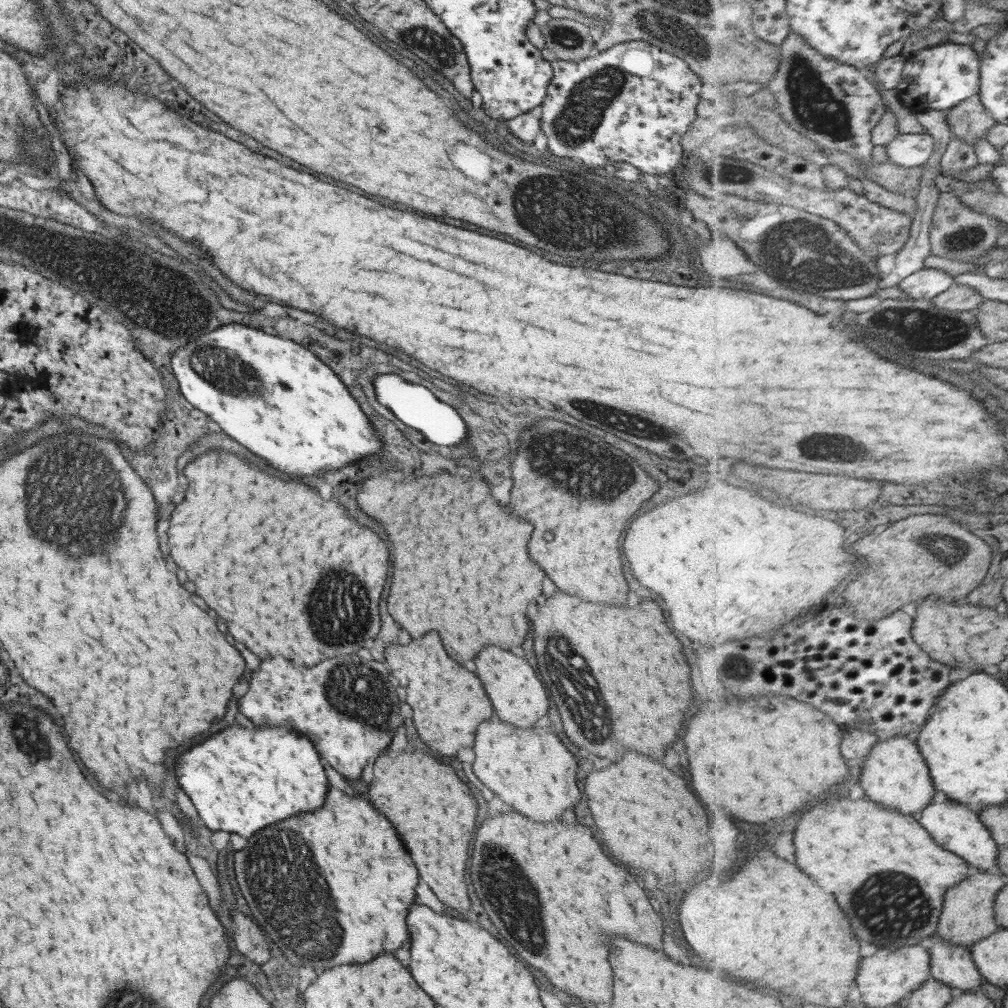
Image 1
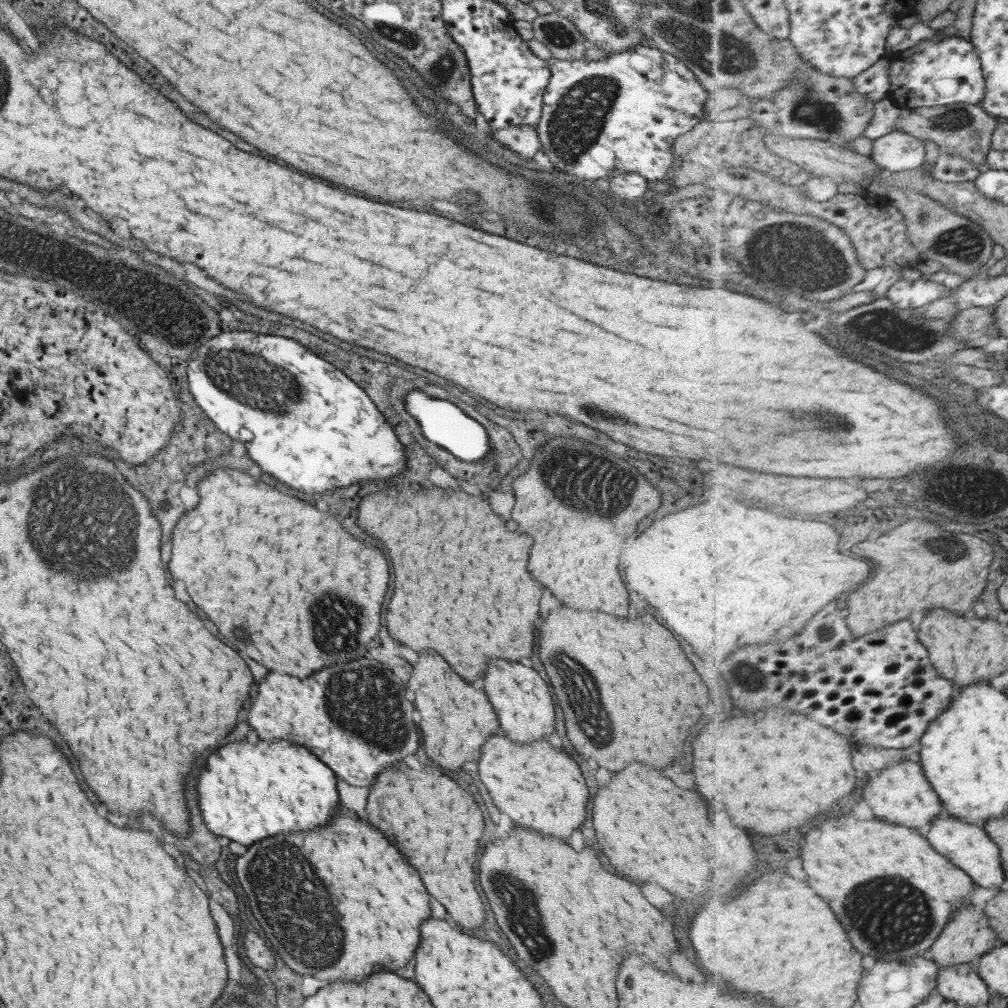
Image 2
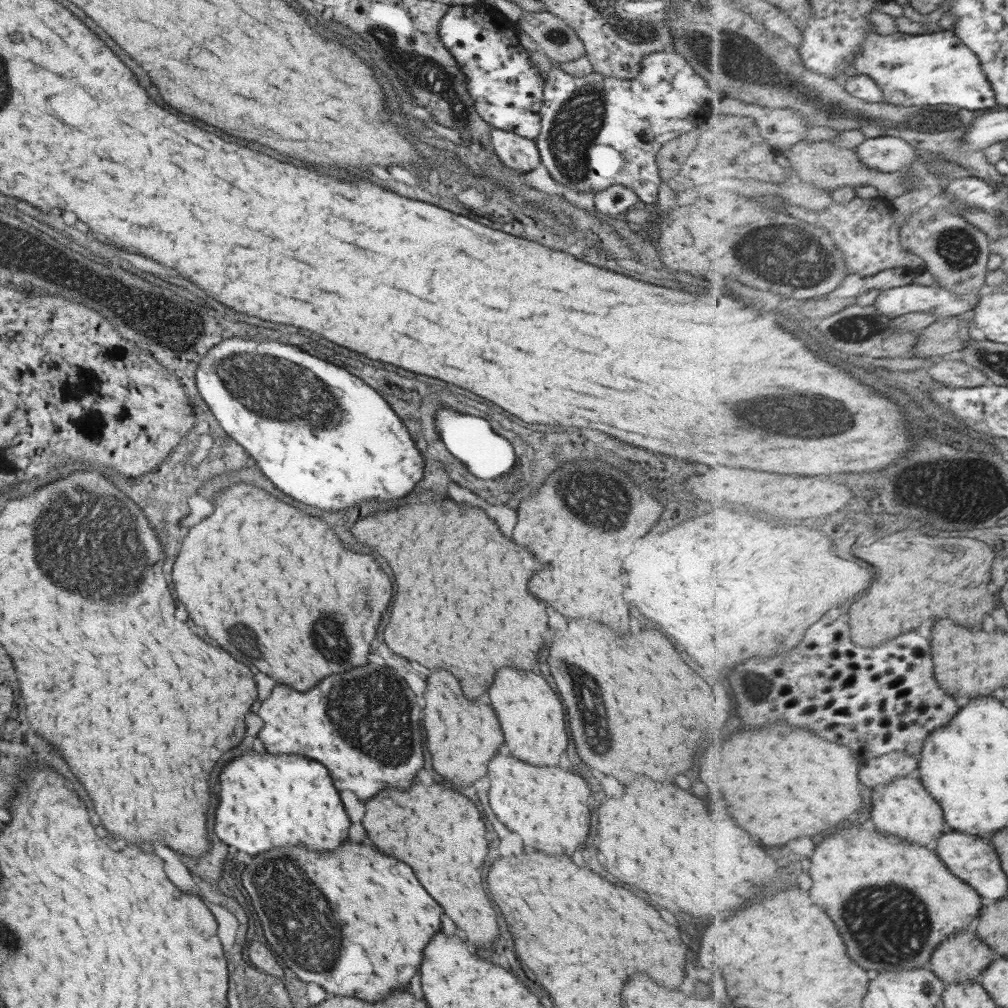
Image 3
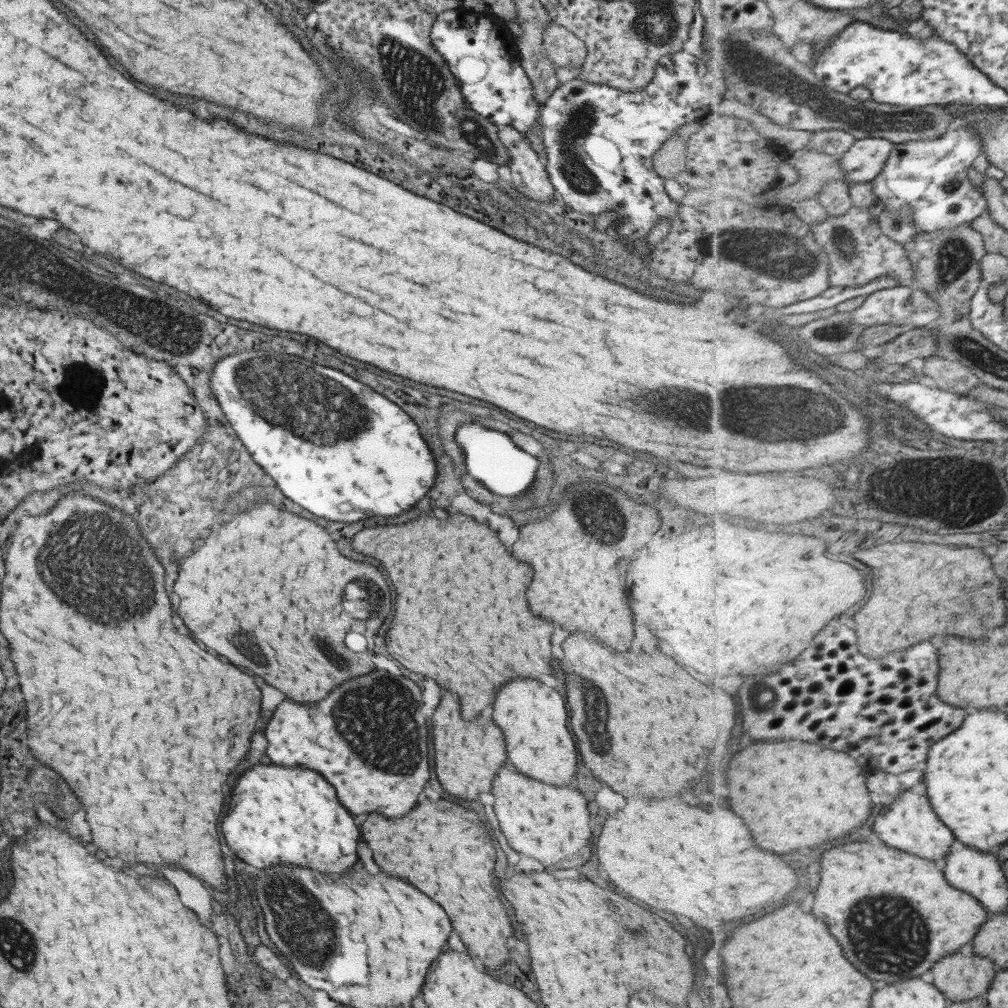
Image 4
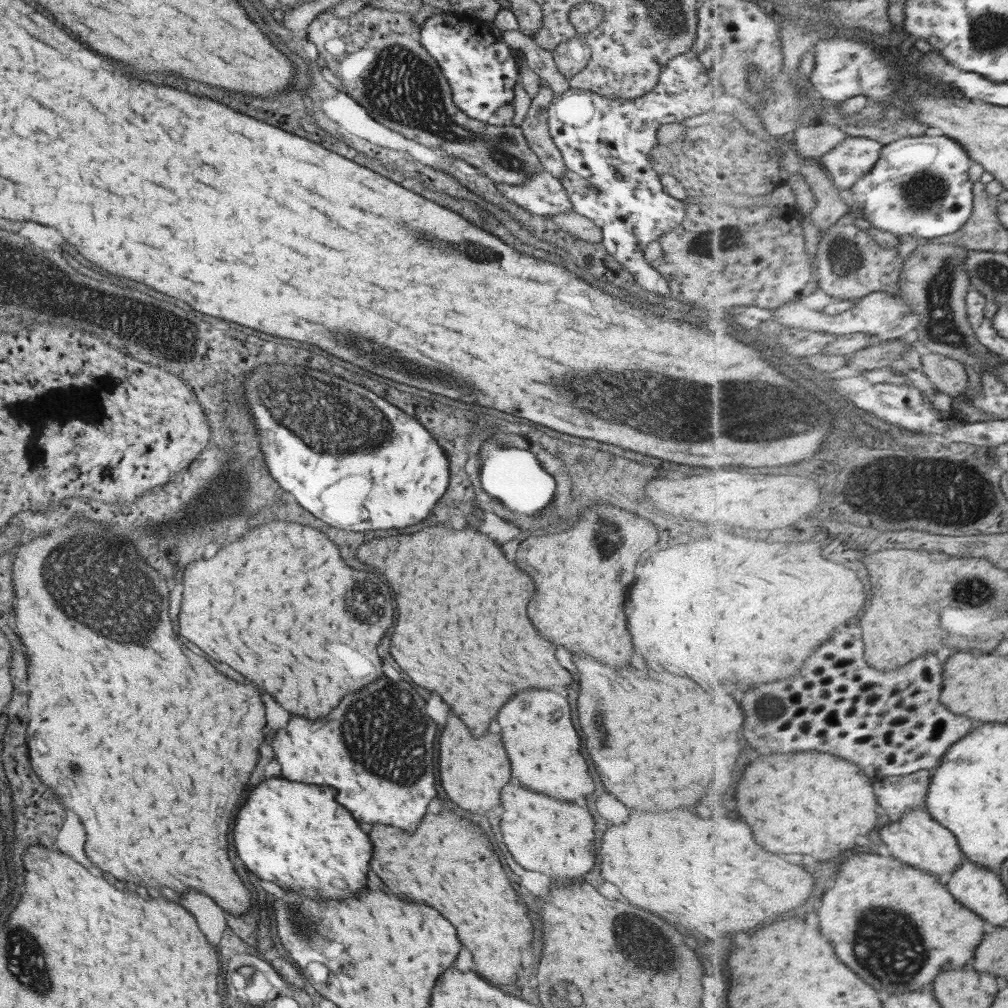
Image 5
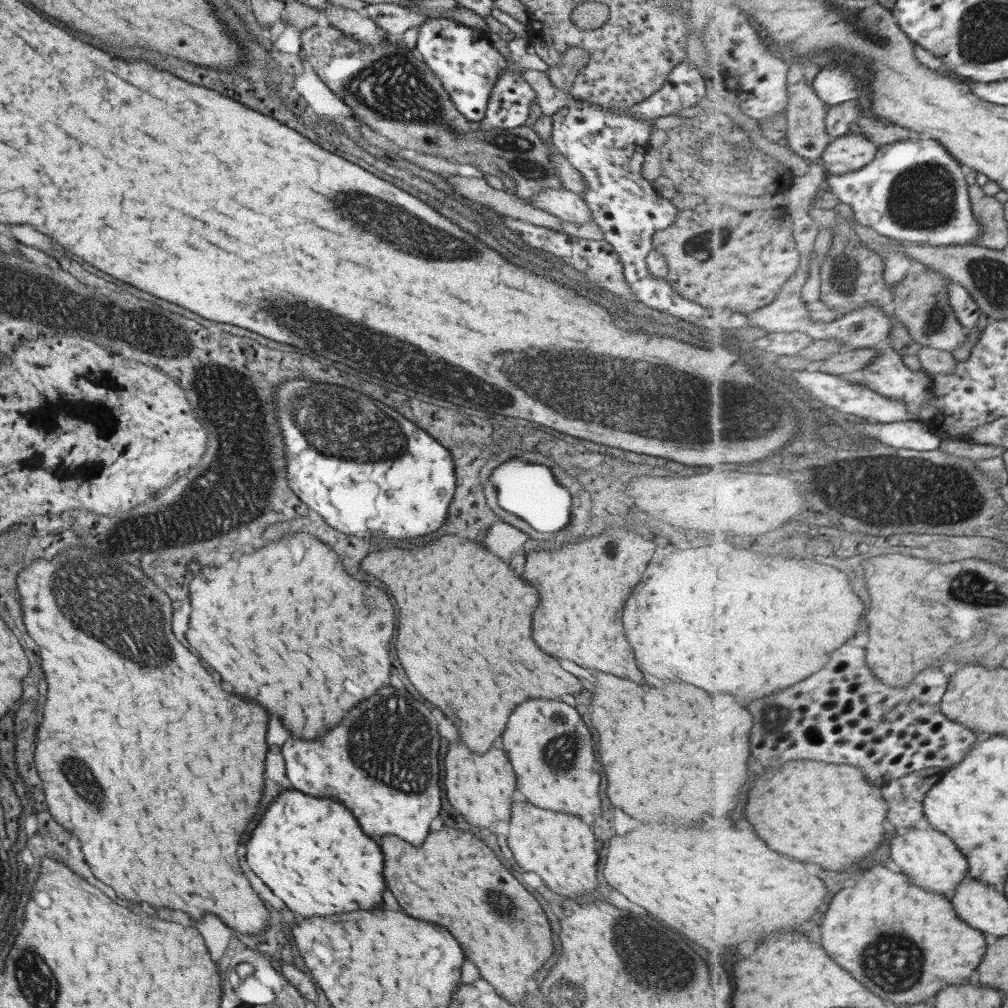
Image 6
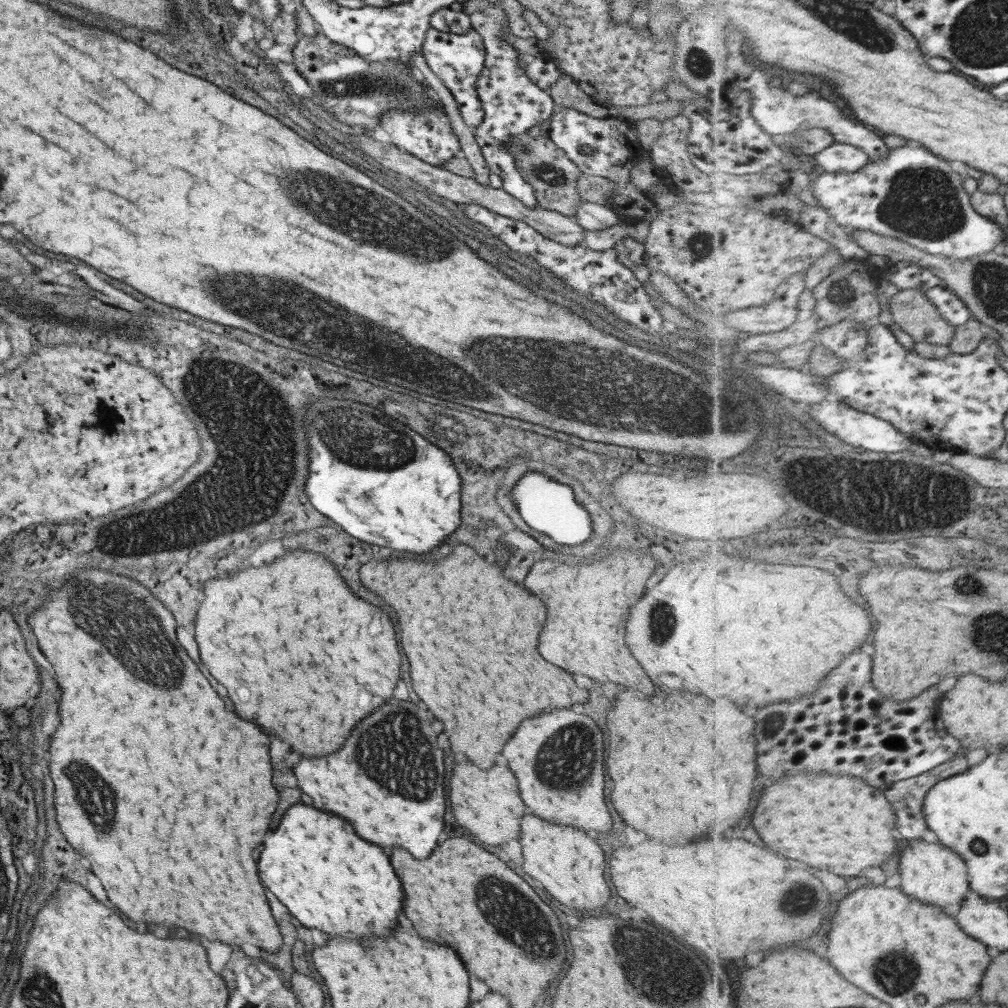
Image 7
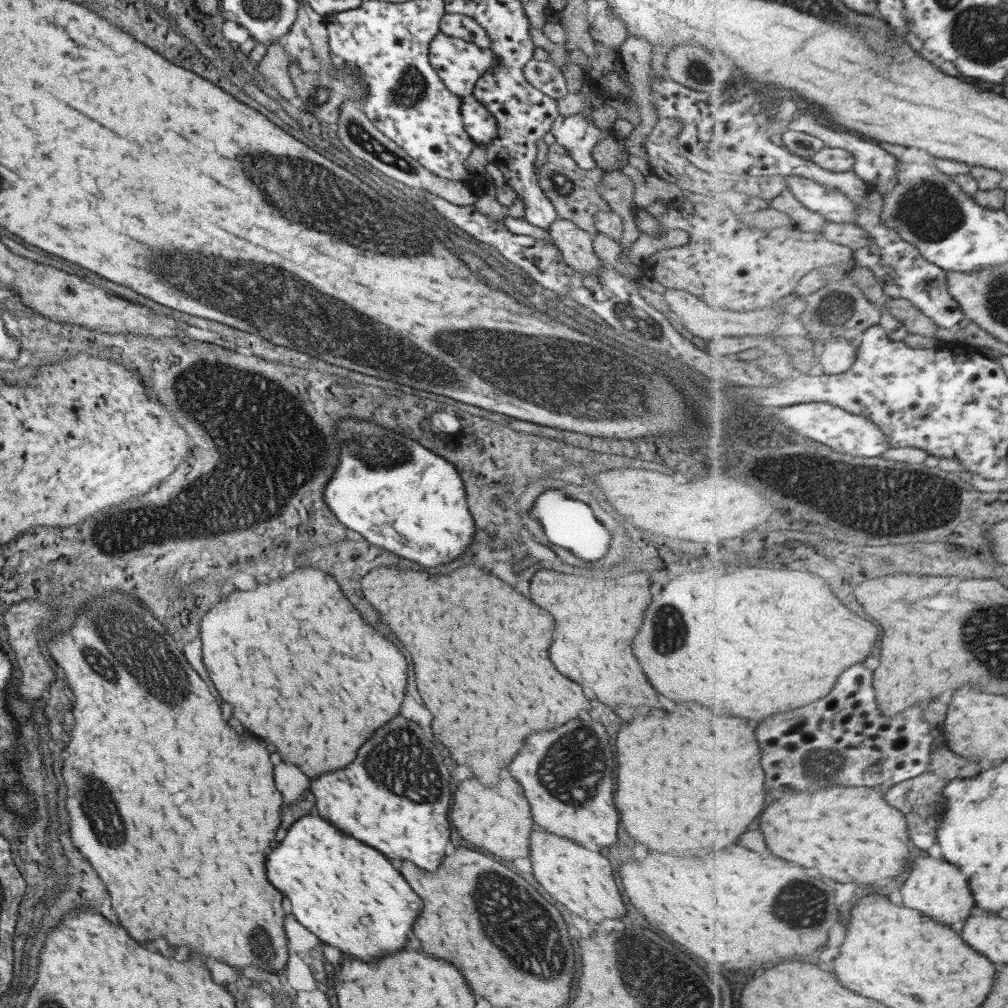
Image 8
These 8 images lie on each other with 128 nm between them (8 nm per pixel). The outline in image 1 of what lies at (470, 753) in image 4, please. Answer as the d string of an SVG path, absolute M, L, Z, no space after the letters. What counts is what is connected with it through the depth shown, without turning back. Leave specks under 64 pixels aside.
M435 632L417 640L417 646L411 642L407 646L389 646L385 650L385 662L389 664L389 674L399 680L399 686L407 688L405 702L413 710L413 724L425 746L449 758L453 758L459 748L473 746L477 724L491 716L491 704L479 680L447 658Z

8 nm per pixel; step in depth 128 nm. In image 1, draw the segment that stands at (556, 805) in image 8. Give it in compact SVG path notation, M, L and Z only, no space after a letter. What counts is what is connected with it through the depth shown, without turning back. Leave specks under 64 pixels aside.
M487 646L477 654L475 668L477 668L477 676L485 688L487 698L491 700L491 706L493 706L495 714L499 716L499 720L509 722L515 728L527 728L527 726L535 724L535 720L545 716L545 712L547 712L545 688L541 686L539 678L535 676L535 672L531 670L531 666L525 660L521 660L501 648Z

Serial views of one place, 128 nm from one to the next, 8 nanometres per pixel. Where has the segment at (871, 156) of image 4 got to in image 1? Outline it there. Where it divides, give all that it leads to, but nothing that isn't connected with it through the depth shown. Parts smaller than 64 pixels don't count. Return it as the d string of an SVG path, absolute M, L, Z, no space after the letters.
M898 134L886 144L889 162L905 168L923 166L933 152L935 140L928 134Z

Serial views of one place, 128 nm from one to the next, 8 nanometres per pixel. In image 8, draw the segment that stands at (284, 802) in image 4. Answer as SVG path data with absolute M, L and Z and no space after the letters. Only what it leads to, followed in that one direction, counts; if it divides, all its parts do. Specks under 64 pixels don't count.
M301 816L287 830L285 838L267 854L267 880L289 900L295 920L315 934L321 942L337 948L341 954L359 960L377 960L405 946L413 916L417 918L423 904L405 884L401 874L371 846L351 838L319 816Z

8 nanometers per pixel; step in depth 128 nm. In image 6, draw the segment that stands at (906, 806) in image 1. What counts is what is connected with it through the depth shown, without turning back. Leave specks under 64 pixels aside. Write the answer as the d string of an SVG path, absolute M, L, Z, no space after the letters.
M930 825L923 830L921 828L898 830L897 835L890 841L890 857L899 864L903 872L906 872L910 880L913 880L913 884L937 894L945 894L951 902L958 886L966 879L970 870L970 861L955 841L947 836L947 833Z

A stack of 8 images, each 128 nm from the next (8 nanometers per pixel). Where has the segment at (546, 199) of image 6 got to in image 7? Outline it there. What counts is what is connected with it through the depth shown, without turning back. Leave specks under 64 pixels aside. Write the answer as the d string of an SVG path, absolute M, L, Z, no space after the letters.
M582 201L576 206L573 220L585 231L603 231L620 222L615 211L605 205Z

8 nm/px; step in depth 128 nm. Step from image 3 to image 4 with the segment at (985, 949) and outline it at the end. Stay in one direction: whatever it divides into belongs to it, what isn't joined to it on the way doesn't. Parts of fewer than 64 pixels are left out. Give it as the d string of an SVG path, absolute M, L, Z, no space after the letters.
M971 945L936 962L932 976L949 1002L958 1002L985 997L998 971L992 958L975 955Z

